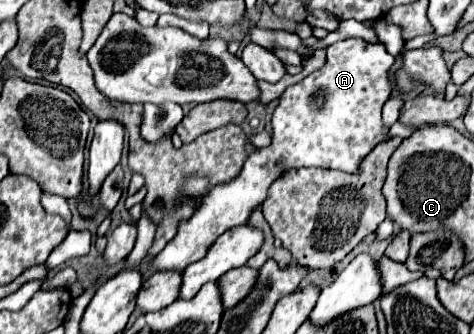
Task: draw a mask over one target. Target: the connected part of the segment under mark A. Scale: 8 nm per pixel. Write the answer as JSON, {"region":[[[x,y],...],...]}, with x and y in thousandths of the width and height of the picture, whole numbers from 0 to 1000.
{"region":[[[728,117],[728,123],[715,123],[698,141],[690,141],[686,195],[677,207],[660,213],[639,243],[622,249],[618,260],[605,260],[597,272],[597,284],[589,290],[589,314],[580,320],[580,332],[572,344],[572,380],[576,380],[572,434],[551,440],[538,458],[530,458],[513,494],[513,506],[504,512],[504,524],[492,542],[449,560],[445,578],[428,596],[424,620],[407,638],[407,650],[378,674],[369,716],[361,716],[352,728],[352,740],[327,775],[314,781],[314,793],[327,811],[348,811],[348,805],[386,811],[407,781],[420,781],[424,769],[432,769],[432,757],[441,751],[441,734],[449,734],[449,722],[458,722],[458,710],[466,698],[475,698],[492,680],[517,674],[525,662],[530,632],[538,632],[542,620],[551,620],[559,608],[568,554],[576,542],[584,542],[589,530],[597,530],[614,506],[686,500],[686,506],[715,506],[728,518],[753,518],[766,470],[774,470],[783,458],[783,446],[791,434],[800,434],[804,422],[825,416],[821,386],[804,362],[804,320],[825,290],[825,272],[829,272],[829,254],[821,237],[821,207],[829,195],[829,183],[833,183],[833,171],[821,165],[808,135],[787,135],[766,117]]]}

